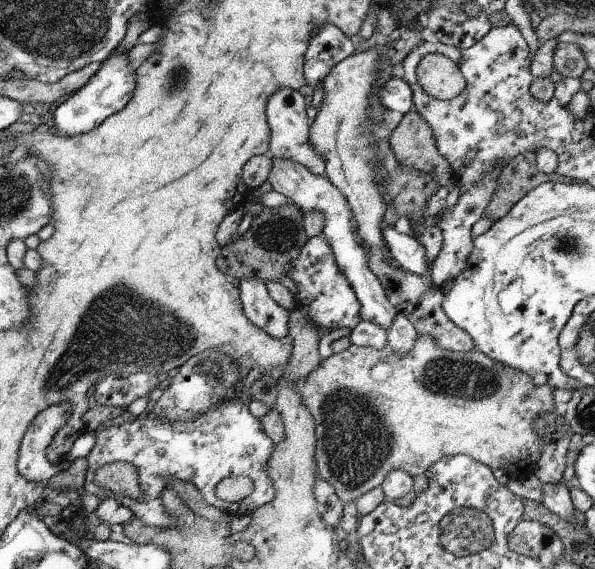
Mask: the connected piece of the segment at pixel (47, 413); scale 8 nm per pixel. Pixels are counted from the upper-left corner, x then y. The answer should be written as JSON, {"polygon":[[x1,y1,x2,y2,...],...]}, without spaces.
{"polygon":[[59,403,59,405,47,407,35,417,35,421,25,431,19,446,19,459,17,459,19,475,35,483,46,483,59,471,68,469,67,461,59,464,49,462,45,450,57,431,65,425,69,415,71,415,71,407,67,403]]}

